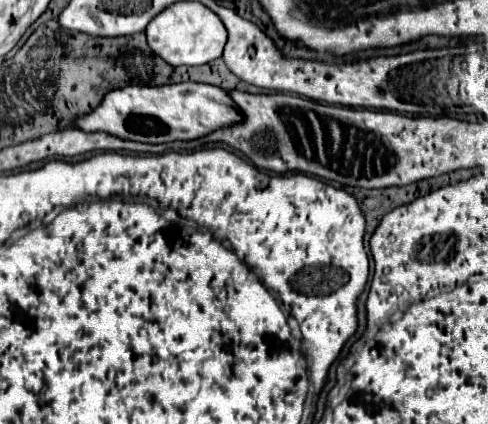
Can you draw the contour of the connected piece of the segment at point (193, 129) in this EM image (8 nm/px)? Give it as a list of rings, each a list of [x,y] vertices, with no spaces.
[[[182,82],[166,86],[126,86],[106,94],[104,102],[90,114],[76,120],[76,128],[92,132],[108,132],[124,140],[164,144],[174,140],[196,140],[208,136],[220,126],[234,126],[240,122],[240,112],[232,96],[222,88],[210,84]]]

